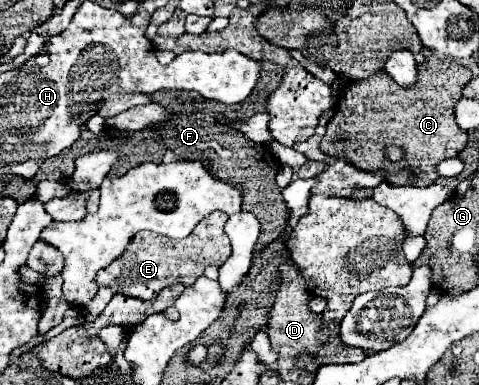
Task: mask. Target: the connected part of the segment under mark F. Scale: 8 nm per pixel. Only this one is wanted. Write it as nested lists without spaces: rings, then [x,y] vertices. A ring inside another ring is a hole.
[[[265,62],[265,68],[261,72],[261,78],[255,86],[255,92],[241,104],[229,106],[221,104],[215,100],[205,100],[197,92],[157,92],[153,94],[153,100],[159,102],[161,106],[173,108],[173,118],[165,124],[161,124],[157,130],[161,136],[161,142],[173,150],[181,160],[201,160],[213,176],[219,180],[225,180],[229,184],[241,184],[243,186],[243,210],[251,210],[257,220],[261,222],[261,238],[259,238],[259,248],[257,254],[279,234],[285,232],[287,228],[287,204],[281,198],[281,190],[275,184],[275,176],[281,168],[281,164],[275,164],[275,158],[271,156],[269,148],[265,144],[253,144],[241,132],[235,128],[223,126],[217,122],[217,116],[225,116],[227,120],[245,120],[251,118],[251,114],[265,112],[267,110],[267,96],[273,94],[273,90],[281,84],[283,80],[283,70],[273,64]]]

